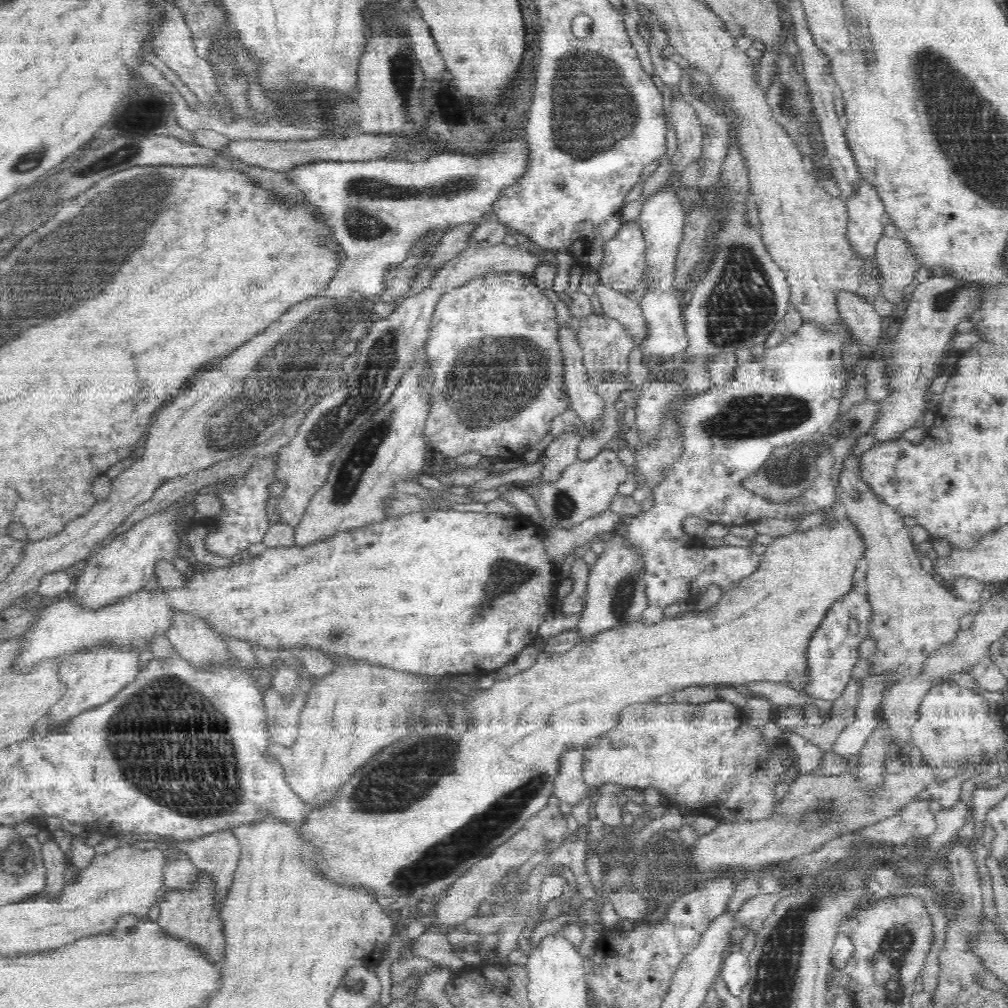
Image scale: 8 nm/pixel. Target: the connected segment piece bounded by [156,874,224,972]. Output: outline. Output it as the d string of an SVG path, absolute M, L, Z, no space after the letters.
M200 874L200 877L202 877L202 884L200 884L200 888L194 890L194 892L166 890L164 898L158 903L160 914L156 921L157 928L159 928L161 936L165 936L165 938L169 938L169 940L177 940L177 942L189 946L189 948L195 950L199 956L202 956L204 961L208 962L210 966L214 966L216 972L220 972L220 958L224 956L223 950L220 950L223 946L223 938L221 938L221 921L218 916L213 916L212 914L211 884L209 884L209 880L203 878L202 874Z

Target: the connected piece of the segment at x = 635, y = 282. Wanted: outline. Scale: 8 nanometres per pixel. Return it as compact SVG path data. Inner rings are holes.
M623 223L620 228L617 228L614 236L608 240L603 240L600 245L604 258L602 258L600 266L595 268L599 282L610 289L614 289L620 295L632 297L643 286L645 280L645 241L642 230L636 223Z

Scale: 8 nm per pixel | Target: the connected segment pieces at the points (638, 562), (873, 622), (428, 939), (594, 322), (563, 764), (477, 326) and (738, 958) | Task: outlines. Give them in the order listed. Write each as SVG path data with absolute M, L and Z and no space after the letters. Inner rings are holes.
M637 515L622 518L618 526L605 538L602 550L597 550L598 556L590 567L586 584L585 608L581 611L578 624L581 638L606 627L640 619L641 614L649 607L648 591L646 591L648 590L646 557L644 557L644 551L634 541L628 540L626 535L631 518Z
M847 455L844 468L840 474L841 500L846 507L848 517L856 522L858 529L862 531L862 537L866 539L868 548L866 559L868 560L867 581L867 603L869 604L869 623L867 626L867 640L873 644L871 655L868 659L868 670L862 681L876 678L880 682L880 702L876 706L876 727L888 726L885 718L885 699L891 691L905 678L916 678L927 672L926 662L928 658L935 656L938 650L944 650L948 646L954 646L960 634L960 620L967 613L975 614L980 608L980 602L966 602L950 591L950 588L939 579L935 578L925 567L924 559L912 548L909 528L903 523L903 516L893 508L882 504L870 493L868 487L861 482L859 475L859 461Z
M428 923L426 932L416 940L412 945L412 952L415 956L420 956L438 963L443 966L454 967L459 963L458 958L454 956L454 949L447 941L444 933L436 929L436 924Z
M594 300L592 312L588 312L588 316L578 318L571 315L567 320L567 330L574 333L574 343L581 354L579 361L585 372L586 382L590 388L595 389L608 380L628 383L628 358L639 346L635 334L620 319L606 315L599 305L599 301Z
M582 751L568 752L560 761L560 774L554 778L553 792L564 804L576 806L584 800L587 786L581 777Z
M516 270L486 271L483 275L472 277L469 281L444 291L436 299L436 304L429 316L428 340L424 343L423 348L423 365L417 374L417 378L419 378L417 394L424 396L421 400L427 406L421 426L425 442L433 451L444 456L446 461L452 462L455 457L460 454L468 454L468 452L474 452L483 457L499 456L503 458L503 463L520 460L548 436L552 420L570 410L570 393L568 393L568 383L566 383L566 353L563 350L560 333L564 325L562 325L562 321L558 321L554 303L534 282L531 274Z
M734 947L726 952L722 959L720 968L722 984L732 996L738 996L748 984L750 977L747 957Z

